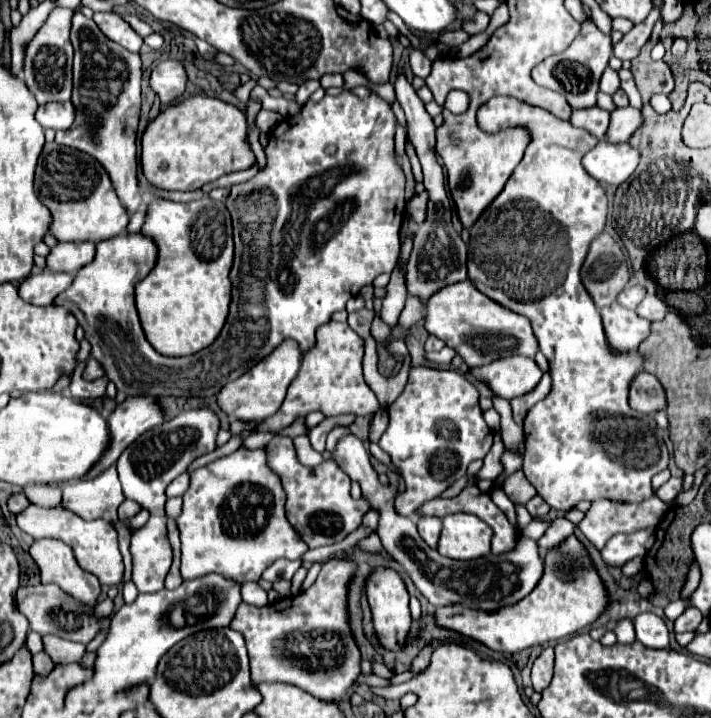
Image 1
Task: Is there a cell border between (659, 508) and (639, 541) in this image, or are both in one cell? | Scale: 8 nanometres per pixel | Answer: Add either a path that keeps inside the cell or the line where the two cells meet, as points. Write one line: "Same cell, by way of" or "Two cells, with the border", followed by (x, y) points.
Two cells, with the border (602, 550), (604, 544), (607, 543), (607, 541), (617, 533), (632, 533), (638, 531), (639, 529), (644, 529), (647, 527), (656, 528)

